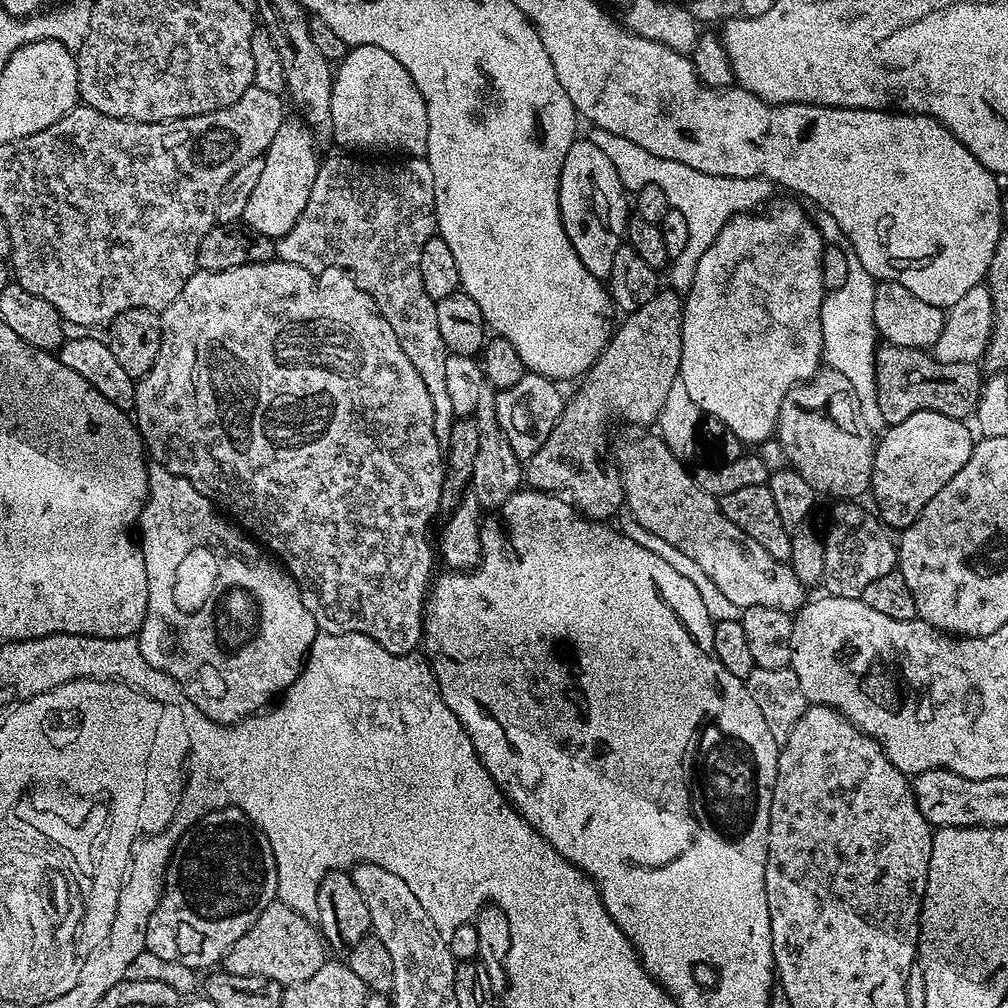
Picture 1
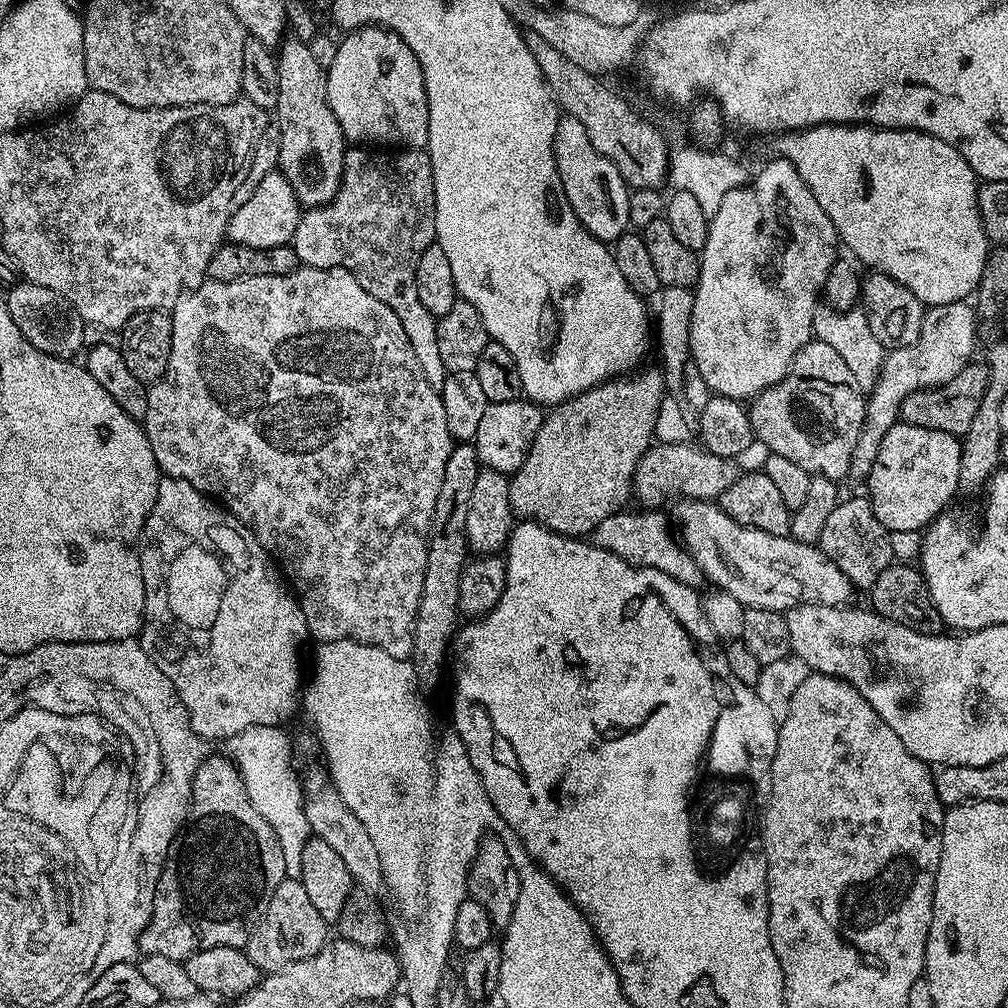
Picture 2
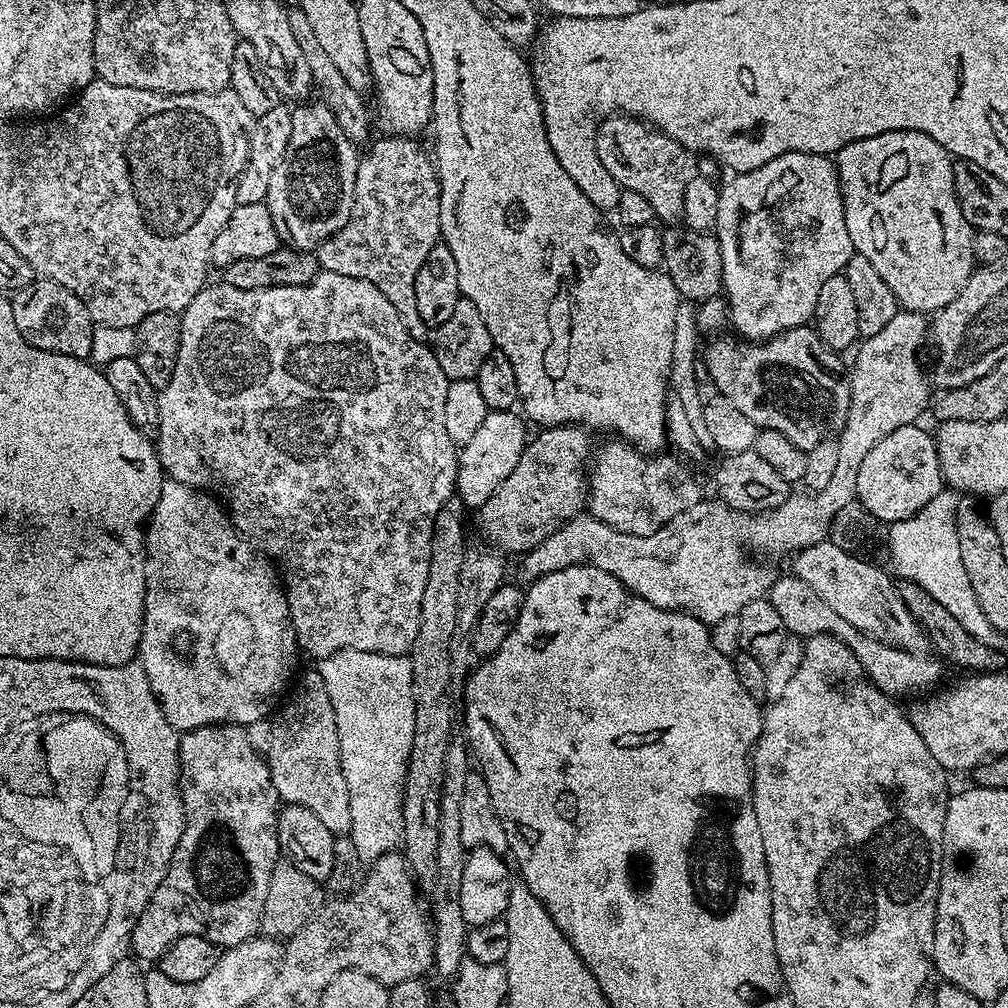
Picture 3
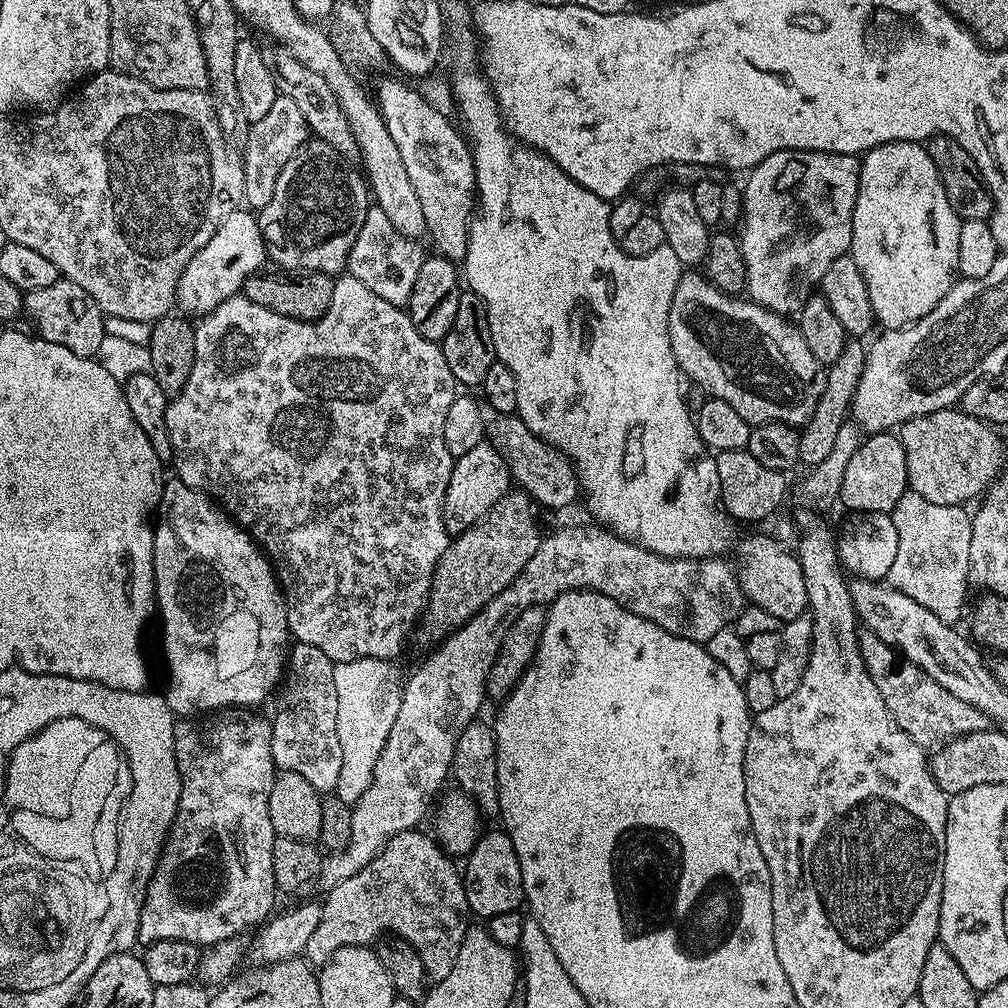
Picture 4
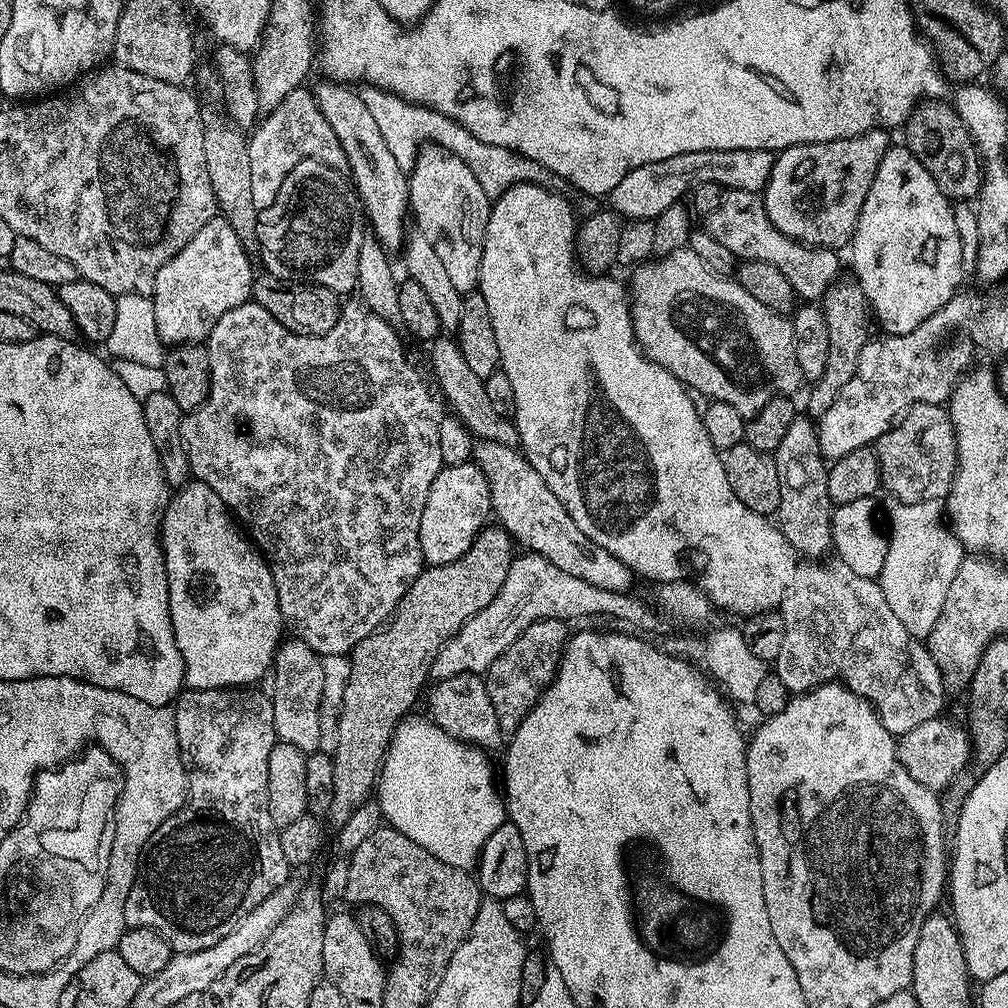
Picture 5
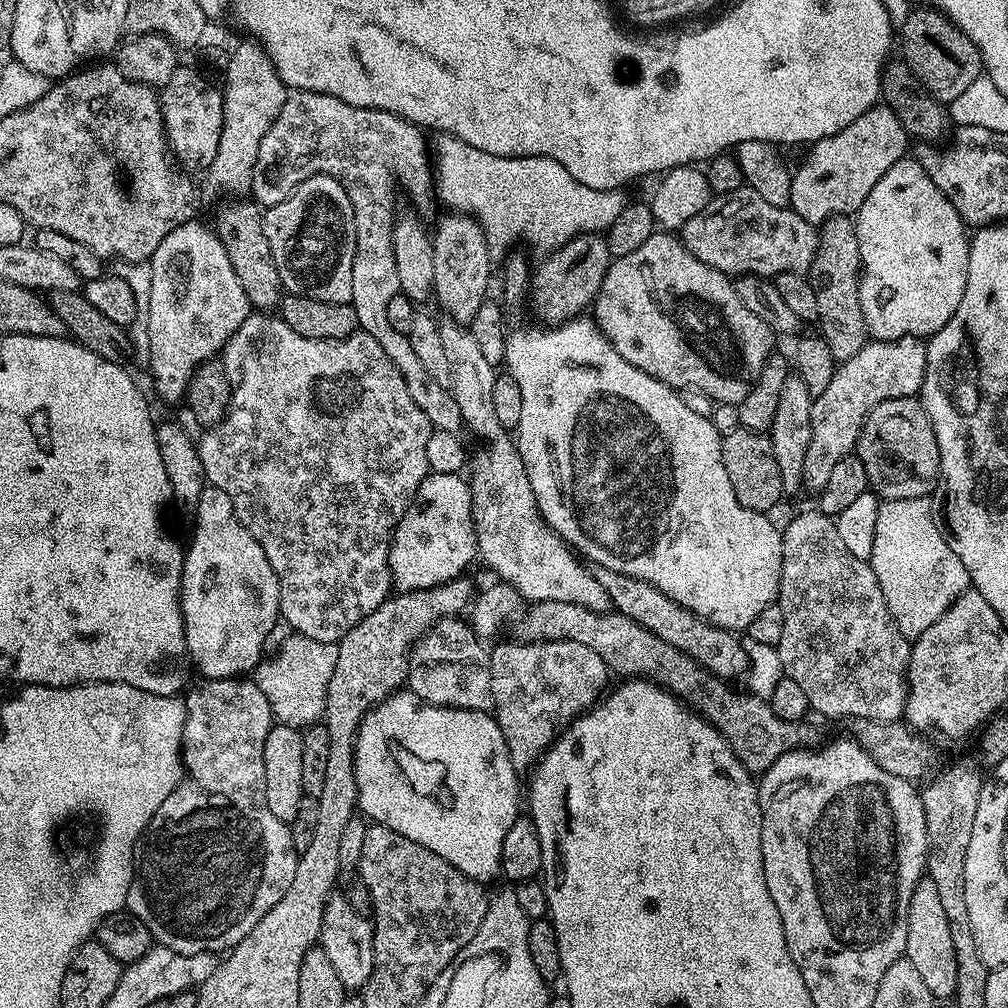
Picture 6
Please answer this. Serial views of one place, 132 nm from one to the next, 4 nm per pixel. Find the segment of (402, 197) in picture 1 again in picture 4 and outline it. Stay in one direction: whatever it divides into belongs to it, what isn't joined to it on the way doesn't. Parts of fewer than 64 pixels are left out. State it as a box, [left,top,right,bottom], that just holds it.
[346,206,426,306]

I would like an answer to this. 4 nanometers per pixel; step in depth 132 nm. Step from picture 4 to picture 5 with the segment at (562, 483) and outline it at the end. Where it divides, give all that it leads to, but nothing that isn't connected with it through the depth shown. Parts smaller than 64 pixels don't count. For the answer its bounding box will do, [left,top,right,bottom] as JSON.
[428,334,520,448]

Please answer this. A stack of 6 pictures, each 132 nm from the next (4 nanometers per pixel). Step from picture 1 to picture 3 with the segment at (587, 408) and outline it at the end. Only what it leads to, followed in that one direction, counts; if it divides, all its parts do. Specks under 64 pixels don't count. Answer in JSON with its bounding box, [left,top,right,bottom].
[478,424,594,554]

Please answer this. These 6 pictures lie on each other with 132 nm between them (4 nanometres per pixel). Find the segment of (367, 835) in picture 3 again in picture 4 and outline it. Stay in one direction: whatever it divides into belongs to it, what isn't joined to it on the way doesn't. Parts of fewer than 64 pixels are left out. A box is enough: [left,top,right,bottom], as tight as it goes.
[334,658,402,806]

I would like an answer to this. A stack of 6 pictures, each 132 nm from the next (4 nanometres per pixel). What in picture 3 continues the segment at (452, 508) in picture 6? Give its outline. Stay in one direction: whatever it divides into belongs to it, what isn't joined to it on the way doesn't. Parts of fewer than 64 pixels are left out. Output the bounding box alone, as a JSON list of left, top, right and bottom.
[455,410,530,510]

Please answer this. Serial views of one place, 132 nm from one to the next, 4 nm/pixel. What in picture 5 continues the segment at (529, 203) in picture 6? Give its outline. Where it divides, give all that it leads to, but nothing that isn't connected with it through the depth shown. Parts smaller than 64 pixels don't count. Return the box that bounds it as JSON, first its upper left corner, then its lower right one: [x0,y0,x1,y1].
[359,86,550,198]

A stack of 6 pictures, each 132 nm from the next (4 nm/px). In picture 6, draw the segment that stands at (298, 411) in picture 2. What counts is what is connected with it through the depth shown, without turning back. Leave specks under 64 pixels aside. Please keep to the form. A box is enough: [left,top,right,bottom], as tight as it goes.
[198,311,434,644]

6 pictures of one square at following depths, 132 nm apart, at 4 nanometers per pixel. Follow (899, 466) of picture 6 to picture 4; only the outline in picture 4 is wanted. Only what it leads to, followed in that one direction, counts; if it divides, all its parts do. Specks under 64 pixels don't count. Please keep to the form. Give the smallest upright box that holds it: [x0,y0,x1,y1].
[898,407,1004,506]

